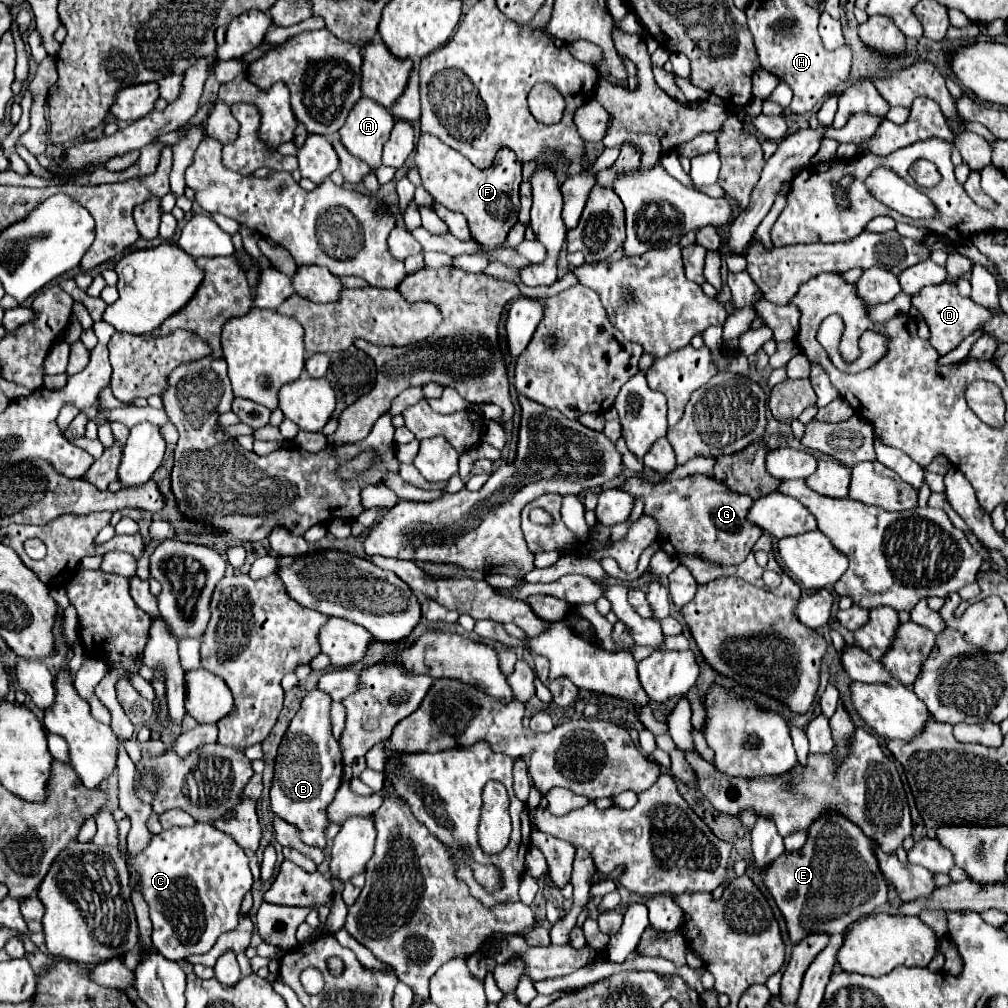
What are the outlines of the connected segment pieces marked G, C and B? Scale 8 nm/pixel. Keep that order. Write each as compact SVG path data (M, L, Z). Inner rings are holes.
M690 475L666 483L648 483L630 477L622 489L644 499L644 513L658 521L658 543L672 557L692 553L720 565L736 565L748 557L762 535L762 529L748 521L748 511L754 501L748 495L732 493L724 483L708 475Z
M194 823L192 827L162 831L160 835L150 839L144 851L134 857L126 851L124 859L130 871L130 887L138 887L144 901L148 903L154 927L154 949L170 961L186 961L190 955L204 955L212 949L222 933L232 931L238 925L242 897L252 889L254 883L244 849L230 835L214 829L208 823Z
M316 689L302 699L300 711L294 715L276 757L274 781L270 789L272 811L300 831L300 841L310 847L326 847L326 829L330 819L326 807L332 803L342 781L342 753L338 741L332 737L330 723L332 699L328 693Z

